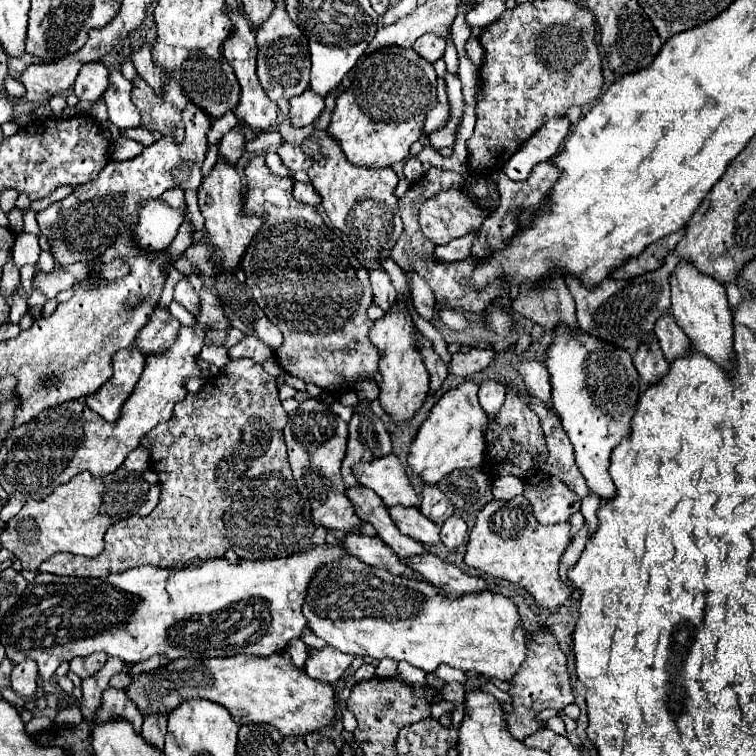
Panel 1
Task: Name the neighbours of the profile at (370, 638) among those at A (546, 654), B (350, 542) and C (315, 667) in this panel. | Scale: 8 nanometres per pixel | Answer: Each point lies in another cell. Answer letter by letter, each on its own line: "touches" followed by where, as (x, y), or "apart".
A: touches (525, 657)
B: touches (383, 569)
C: touches (340, 651)

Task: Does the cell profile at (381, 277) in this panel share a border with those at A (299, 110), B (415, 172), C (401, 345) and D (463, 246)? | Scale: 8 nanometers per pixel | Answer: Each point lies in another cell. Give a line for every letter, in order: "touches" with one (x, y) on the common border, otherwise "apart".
A: apart
B: apart
C: touches (392, 305)
D: apart

